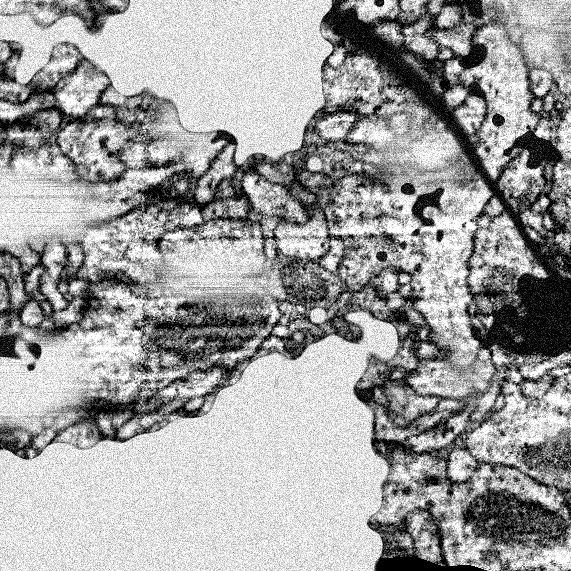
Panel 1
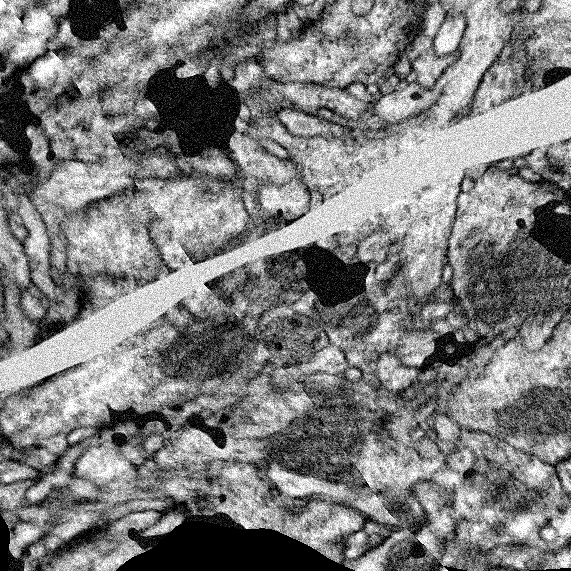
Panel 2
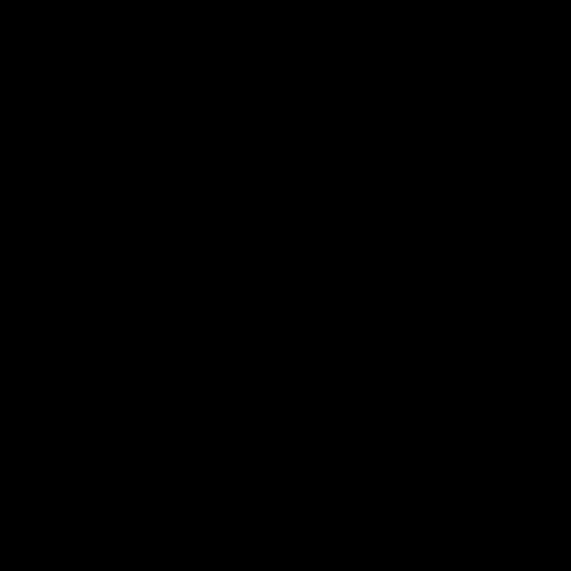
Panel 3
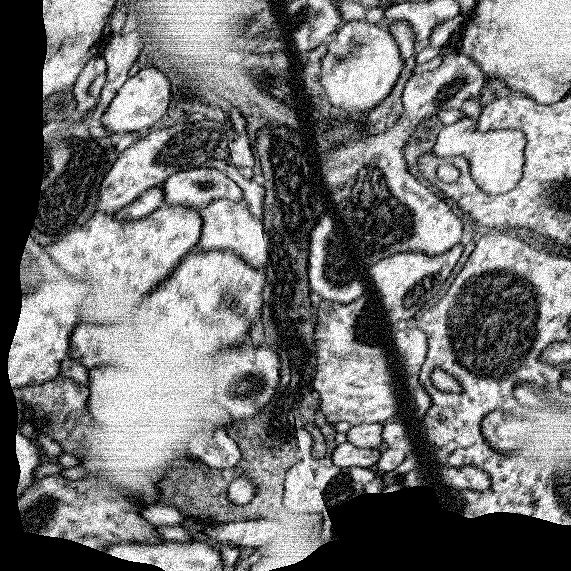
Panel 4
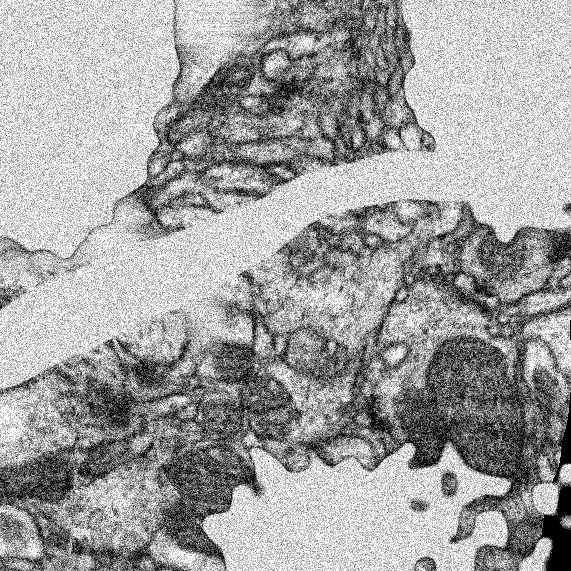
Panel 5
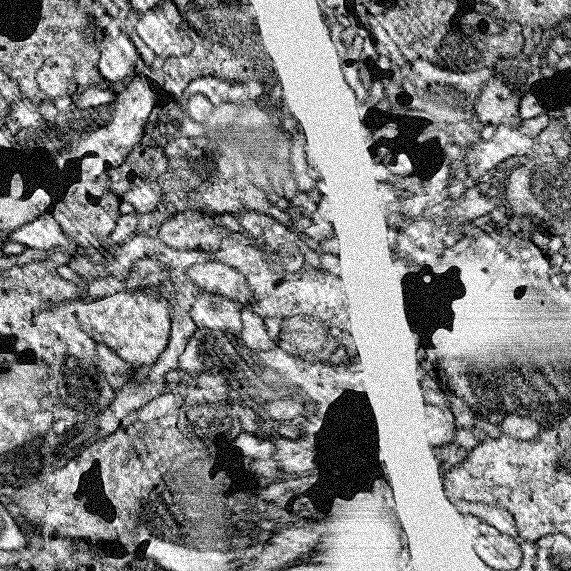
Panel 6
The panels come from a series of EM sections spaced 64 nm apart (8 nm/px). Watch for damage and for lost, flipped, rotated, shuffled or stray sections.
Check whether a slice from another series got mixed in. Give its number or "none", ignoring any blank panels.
4

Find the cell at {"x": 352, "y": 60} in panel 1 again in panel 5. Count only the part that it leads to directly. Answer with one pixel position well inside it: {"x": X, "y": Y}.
{"x": 336, "y": 80}

